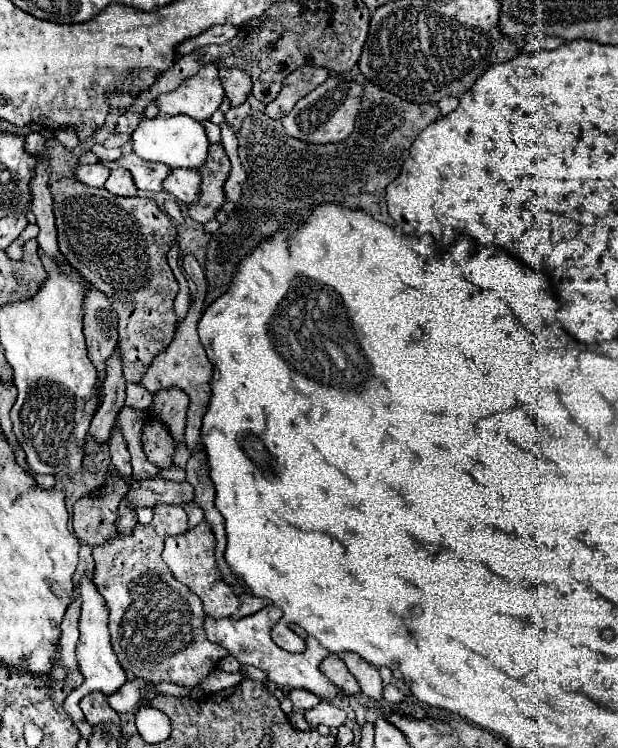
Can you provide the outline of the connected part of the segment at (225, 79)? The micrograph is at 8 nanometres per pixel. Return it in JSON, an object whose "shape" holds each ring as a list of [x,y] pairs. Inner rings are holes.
{"shape":[[[221,68],[219,70],[219,80],[225,88],[225,96],[231,102],[231,106],[239,106],[247,100],[251,92],[251,78],[237,68]]]}

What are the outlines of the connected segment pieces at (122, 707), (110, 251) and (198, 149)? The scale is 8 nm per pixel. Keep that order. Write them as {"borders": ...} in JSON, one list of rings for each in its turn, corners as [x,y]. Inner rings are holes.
{"borders":[[[[131,680],[127,682],[117,694],[109,696],[109,706],[117,712],[133,712],[137,710],[137,704],[139,704],[139,688],[143,684],[149,684],[145,680]]],[[[75,178],[59,180],[51,186],[57,218],[59,250],[67,262],[97,290],[109,296],[119,320],[119,352],[125,362],[125,380],[141,380],[153,358],[161,354],[173,340],[177,328],[177,314],[173,300],[179,292],[177,280],[167,266],[167,252],[175,244],[177,230],[173,220],[155,204],[153,198],[123,198],[105,188],[89,188]]],[[[159,116],[159,118],[143,118],[141,124],[137,126],[137,130],[131,136],[133,140],[133,150],[137,156],[141,156],[143,160],[149,162],[163,162],[171,168],[193,168],[199,170],[205,160],[207,160],[207,136],[205,136],[205,128],[189,118],[189,116]]]]}

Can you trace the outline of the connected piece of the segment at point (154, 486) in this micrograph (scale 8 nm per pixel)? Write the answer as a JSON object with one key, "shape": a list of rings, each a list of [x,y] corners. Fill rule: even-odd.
{"shape":[[[151,478],[143,482],[127,480],[129,482],[129,492],[127,500],[131,506],[159,506],[159,504],[175,504],[175,506],[185,506],[195,502],[195,492],[189,482],[175,482],[167,478]]]}

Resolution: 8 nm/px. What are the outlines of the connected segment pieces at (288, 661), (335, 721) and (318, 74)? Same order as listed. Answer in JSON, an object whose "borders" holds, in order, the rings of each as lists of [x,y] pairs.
{"borders":[[[[273,604],[265,606],[263,610],[255,612],[253,616],[247,616],[247,618],[241,618],[241,620],[231,620],[231,618],[221,618],[221,620],[215,620],[215,618],[209,618],[205,616],[203,620],[203,628],[205,628],[205,634],[211,642],[223,646],[229,650],[231,656],[235,656],[241,664],[247,664],[247,666],[255,666],[263,672],[269,674],[269,678],[281,688],[281,690],[293,690],[293,688],[305,688],[317,696],[325,696],[325,698],[333,698],[337,694],[343,694],[337,686],[333,686],[321,672],[319,672],[319,664],[321,664],[321,658],[327,656],[329,652],[317,642],[313,640],[311,636],[305,640],[307,642],[307,650],[301,652],[301,654],[289,654],[285,650],[281,650],[273,640],[271,640],[271,628],[279,622],[281,618],[281,610]]],[[[321,702],[321,704],[317,704],[315,708],[311,708],[311,710],[307,710],[305,712],[305,720],[309,722],[309,726],[319,726],[319,724],[325,724],[325,726],[341,726],[341,724],[345,724],[345,712],[341,710],[341,708],[337,708],[337,706],[333,706],[333,704],[329,704],[329,702]]],[[[315,66],[297,68],[295,72],[291,72],[283,80],[281,92],[277,94],[277,98],[271,104],[267,104],[265,114],[269,118],[273,118],[273,120],[281,120],[283,116],[287,116],[293,110],[293,106],[297,104],[299,98],[313,92],[327,78],[329,78],[329,72],[325,68],[315,68]]]]}

